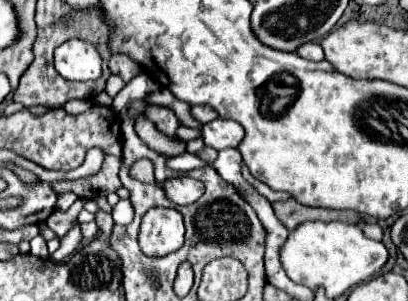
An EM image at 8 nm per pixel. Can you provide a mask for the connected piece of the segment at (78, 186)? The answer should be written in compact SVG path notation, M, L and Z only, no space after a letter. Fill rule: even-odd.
M105 156L103 168L95 174L95 176L87 176L83 180L63 180L63 182L53 182L51 186L55 186L57 194L63 192L73 192L79 198L91 198L91 196L107 196L111 192L117 192L121 188L119 182L119 164L121 158L117 156Z

